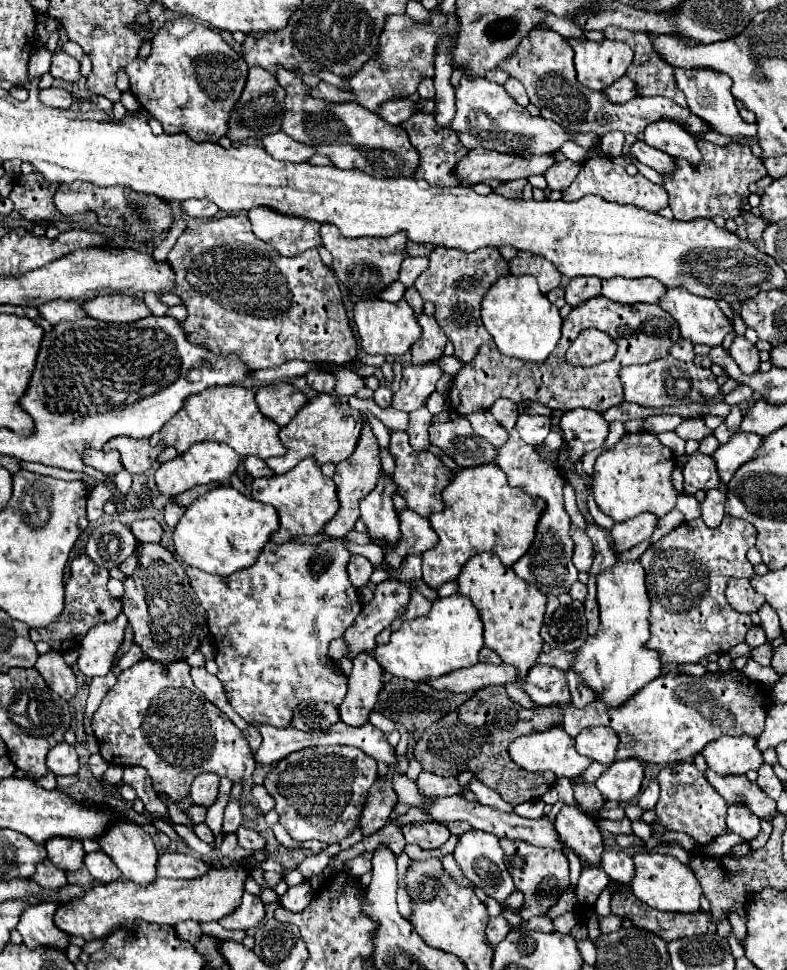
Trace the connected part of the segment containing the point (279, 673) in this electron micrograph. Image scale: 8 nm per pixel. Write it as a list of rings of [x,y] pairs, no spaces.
[[[322,541],[318,545],[308,545],[308,543],[286,543],[286,545],[276,545],[276,543],[266,543],[262,555],[258,557],[258,565],[250,567],[250,571],[236,571],[234,575],[228,575],[228,577],[222,577],[222,575],[210,575],[202,569],[196,569],[196,567],[186,567],[186,575],[190,577],[190,585],[192,589],[196,591],[202,607],[206,609],[208,613],[208,627],[210,627],[210,637],[212,637],[212,643],[214,643],[214,649],[216,649],[216,665],[218,665],[218,679],[222,681],[224,685],[224,691],[226,691],[226,697],[232,705],[232,709],[250,725],[272,725],[272,727],[292,727],[292,719],[294,719],[294,709],[302,703],[302,701],[308,701],[308,699],[316,699],[316,701],[324,701],[324,703],[330,703],[334,707],[340,707],[342,705],[342,699],[346,697],[348,693],[348,677],[330,661],[328,657],[328,645],[332,639],[340,637],[352,623],[354,619],[358,617],[358,613],[362,611],[362,601],[360,601],[360,595],[358,595],[358,589],[352,585],[350,577],[348,577],[348,561],[350,561],[350,553],[338,543],[338,541]]]

